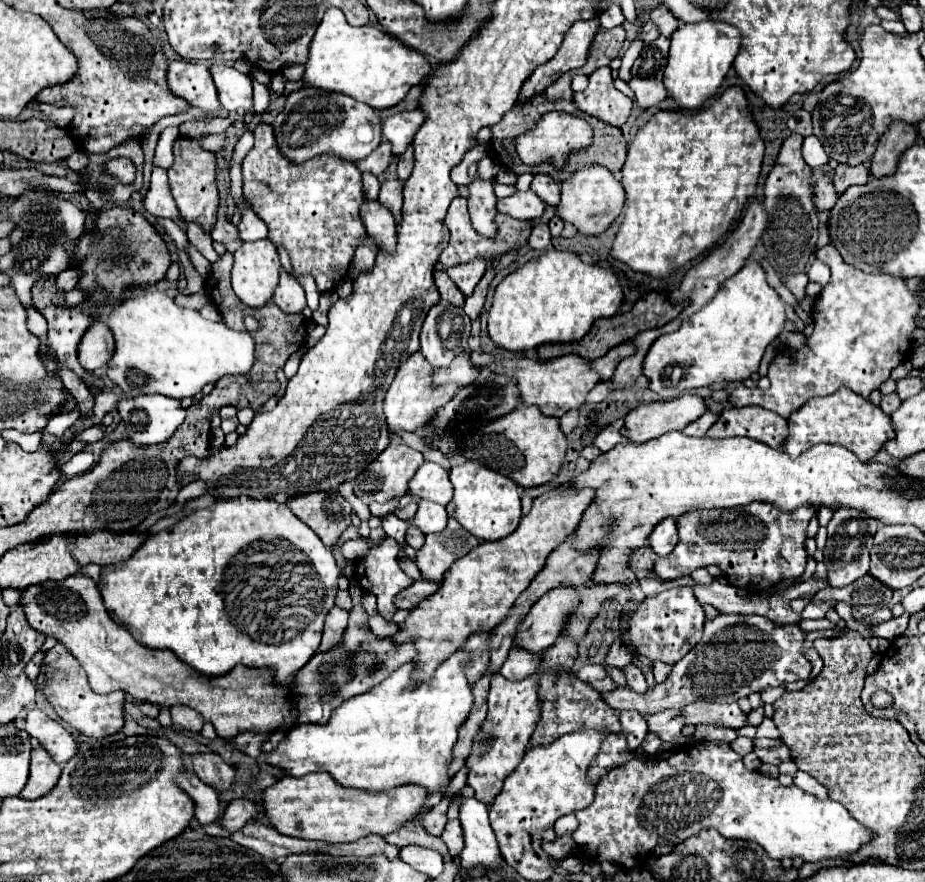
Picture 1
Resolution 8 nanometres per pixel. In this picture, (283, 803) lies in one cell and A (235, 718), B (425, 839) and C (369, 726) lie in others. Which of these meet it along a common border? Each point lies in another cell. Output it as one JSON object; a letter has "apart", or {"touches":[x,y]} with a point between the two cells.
{"A":"apart","B":{"touches":[400,827]},"C":{"touches":[354,787]}}

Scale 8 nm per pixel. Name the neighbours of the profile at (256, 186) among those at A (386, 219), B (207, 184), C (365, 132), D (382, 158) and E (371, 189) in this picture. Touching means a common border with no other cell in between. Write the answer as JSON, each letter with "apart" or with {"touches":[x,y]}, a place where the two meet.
{"A":{"touches":[361,218]},"B":"apart","C":{"touches":[306,159]},"D":{"touches":[357,168]},"E":{"touches":[362,186]}}

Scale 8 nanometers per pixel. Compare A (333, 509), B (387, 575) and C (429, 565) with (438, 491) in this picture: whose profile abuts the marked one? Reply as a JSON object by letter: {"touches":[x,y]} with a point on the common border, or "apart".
{"A":"apart","B":"apart","C":"apart"}

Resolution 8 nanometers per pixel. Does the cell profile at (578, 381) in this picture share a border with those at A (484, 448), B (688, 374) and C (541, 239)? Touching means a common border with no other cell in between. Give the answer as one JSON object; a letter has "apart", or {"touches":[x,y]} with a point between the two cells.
{"A":{"touches":[541,410]},"B":"apart","C":"apart"}

